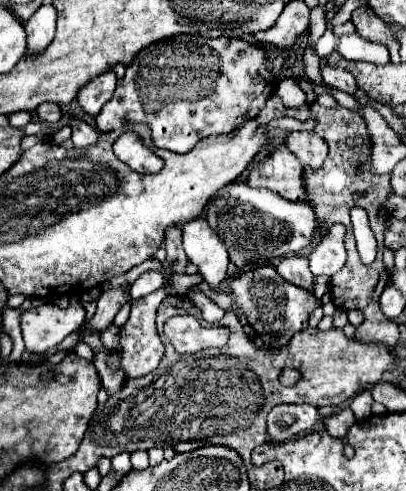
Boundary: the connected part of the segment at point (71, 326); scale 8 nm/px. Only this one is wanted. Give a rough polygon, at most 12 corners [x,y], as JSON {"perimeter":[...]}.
{"perimeter":[[41,304],[21,312],[25,348],[45,354],[79,330],[85,308]]}

